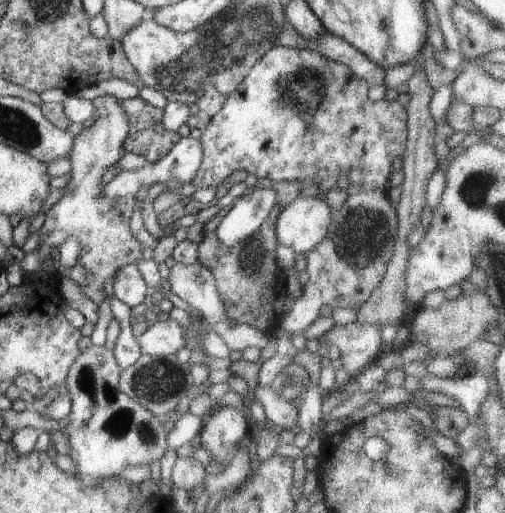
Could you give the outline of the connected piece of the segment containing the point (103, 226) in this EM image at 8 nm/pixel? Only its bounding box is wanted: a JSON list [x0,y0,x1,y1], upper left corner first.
[36,96,143,306]

